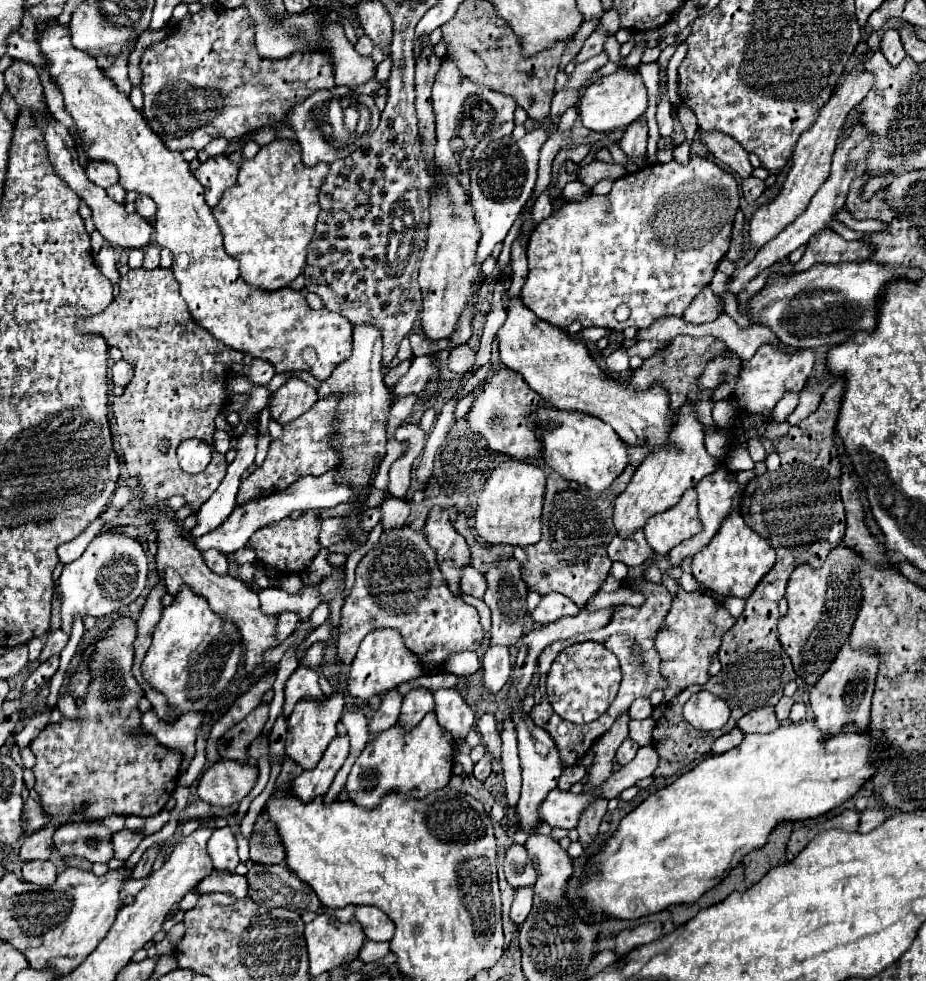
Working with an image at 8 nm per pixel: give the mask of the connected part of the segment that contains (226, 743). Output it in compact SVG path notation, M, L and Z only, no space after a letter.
M262 702L258 708L254 708L242 722L234 724L220 740L218 740L218 754L224 760L246 760L246 744L262 732L266 720L268 720L268 706L270 702Z

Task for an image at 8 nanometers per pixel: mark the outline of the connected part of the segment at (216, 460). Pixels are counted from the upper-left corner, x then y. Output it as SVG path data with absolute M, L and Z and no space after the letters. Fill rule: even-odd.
M136 268L130 270L126 276L120 278L120 292L114 298L114 302L102 312L102 314L84 317L76 320L78 332L92 332L106 338L108 346L116 346L122 350L122 358L134 366L134 378L124 388L120 396L116 396L110 404L114 426L112 436L122 452L122 464L132 480L136 480L142 500L142 512L150 512L156 506L164 504L170 496L182 496L186 498L186 506L198 510L218 488L222 482L222 476L226 474L228 462L226 456L220 454L214 448L214 418L224 412L226 406L226 384L224 378L228 376L230 368L234 364L242 362L242 352L226 348L224 344L216 342L210 332L204 328L198 328L194 320L190 320L190 314L186 312L186 302L180 298L178 282L174 280L170 268ZM184 438L202 438L212 448L212 462L208 468L200 474L184 474L176 462L176 446ZM168 440L168 450L162 448L162 442Z

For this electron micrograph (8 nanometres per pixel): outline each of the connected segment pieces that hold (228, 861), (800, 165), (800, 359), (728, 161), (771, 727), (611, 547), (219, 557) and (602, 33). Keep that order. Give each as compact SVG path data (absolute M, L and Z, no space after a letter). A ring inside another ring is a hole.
M228 826L214 830L212 838L208 840L208 854L210 854L216 870L224 870L224 872L236 870L236 866L240 864L238 846L236 846L236 838Z
M864 62L856 64L848 74L844 74L840 86L834 90L830 100L820 108L820 114L818 114L816 122L800 134L800 138L794 146L790 172L788 172L782 188L780 188L780 192L776 194L776 198L772 202L762 204L752 214L752 218L748 222L748 244L750 244L752 250L760 250L766 242L776 238L788 224L792 224L806 210L810 198L816 194L816 190L822 186L822 182L826 180L826 176L830 172L832 152L836 148L836 138L838 138L838 132L844 124L844 118L868 94L872 84L874 84L874 74L870 74L864 68Z
M762 344L750 360L742 362L732 396L740 404L742 414L762 414L764 418L768 418L786 390L800 392L804 388L806 378L812 372L812 366L814 366L814 352L810 348L786 352L776 344Z
M698 132L698 138L720 162L730 166L740 178L752 174L752 164L748 160L748 154L734 138L722 132Z
M764 706L764 708L758 708L758 710L752 710L748 714L744 714L740 720L738 720L738 726L744 730L744 732L762 732L762 734L768 734L768 732L774 732L780 722L774 714L774 708L772 706Z
M636 530L626 538L614 536L608 544L608 556L612 562L624 562L626 566L642 566L648 558L654 556L654 552L646 544L642 530Z
M210 550L210 552L204 552L202 556L204 556L204 560L206 560L206 566L208 566L214 574L218 574L218 576L226 576L226 574L228 574L228 558L226 558L224 554Z
M600 26L598 30L594 30L594 32L588 36L588 40L584 42L582 50L576 54L574 64L582 64L584 60L588 60L588 58L600 54L600 52L604 50L604 38L606 38L606 36L608 36L608 32L606 32L602 26Z

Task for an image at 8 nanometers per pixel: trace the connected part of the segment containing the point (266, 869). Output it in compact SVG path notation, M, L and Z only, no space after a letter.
M250 864L248 868L248 896L266 908L316 912L322 905L318 896L312 894L310 886L300 882L284 864L266 866Z

